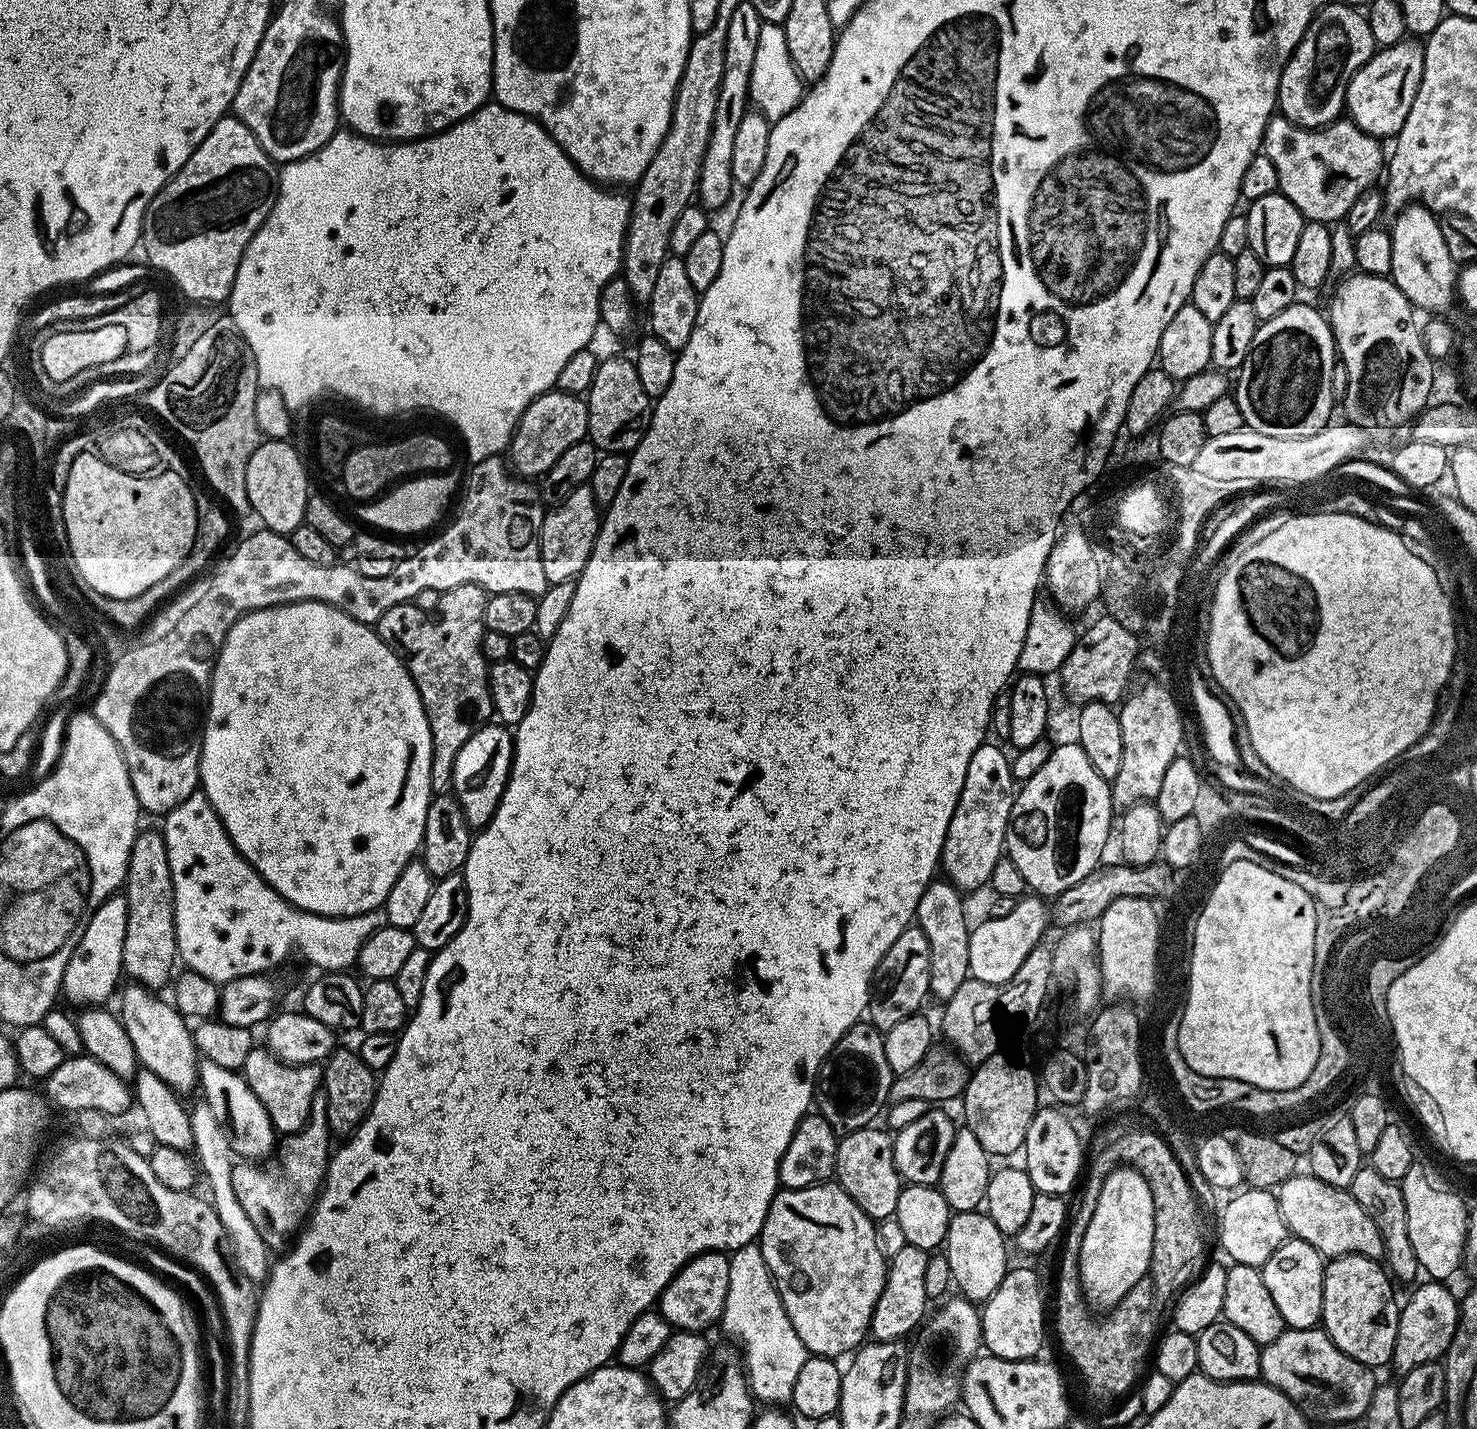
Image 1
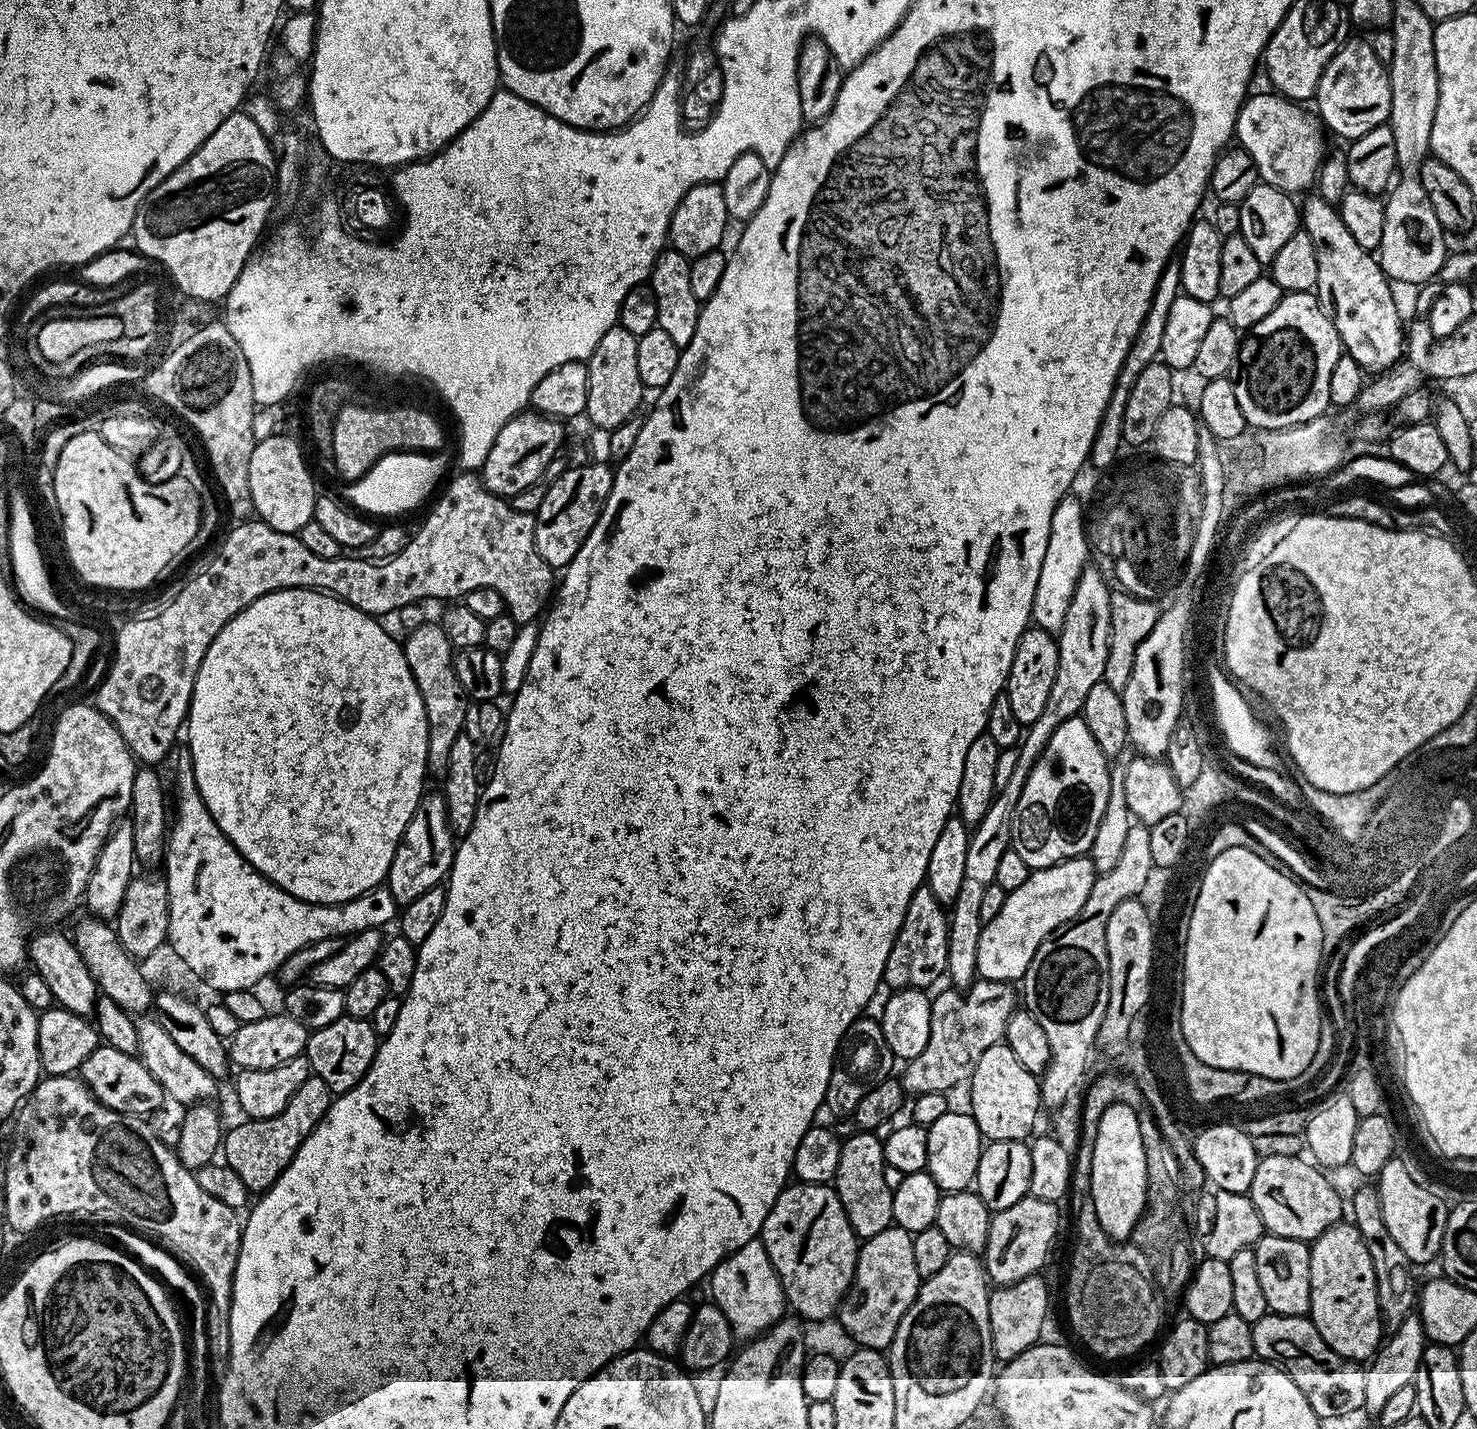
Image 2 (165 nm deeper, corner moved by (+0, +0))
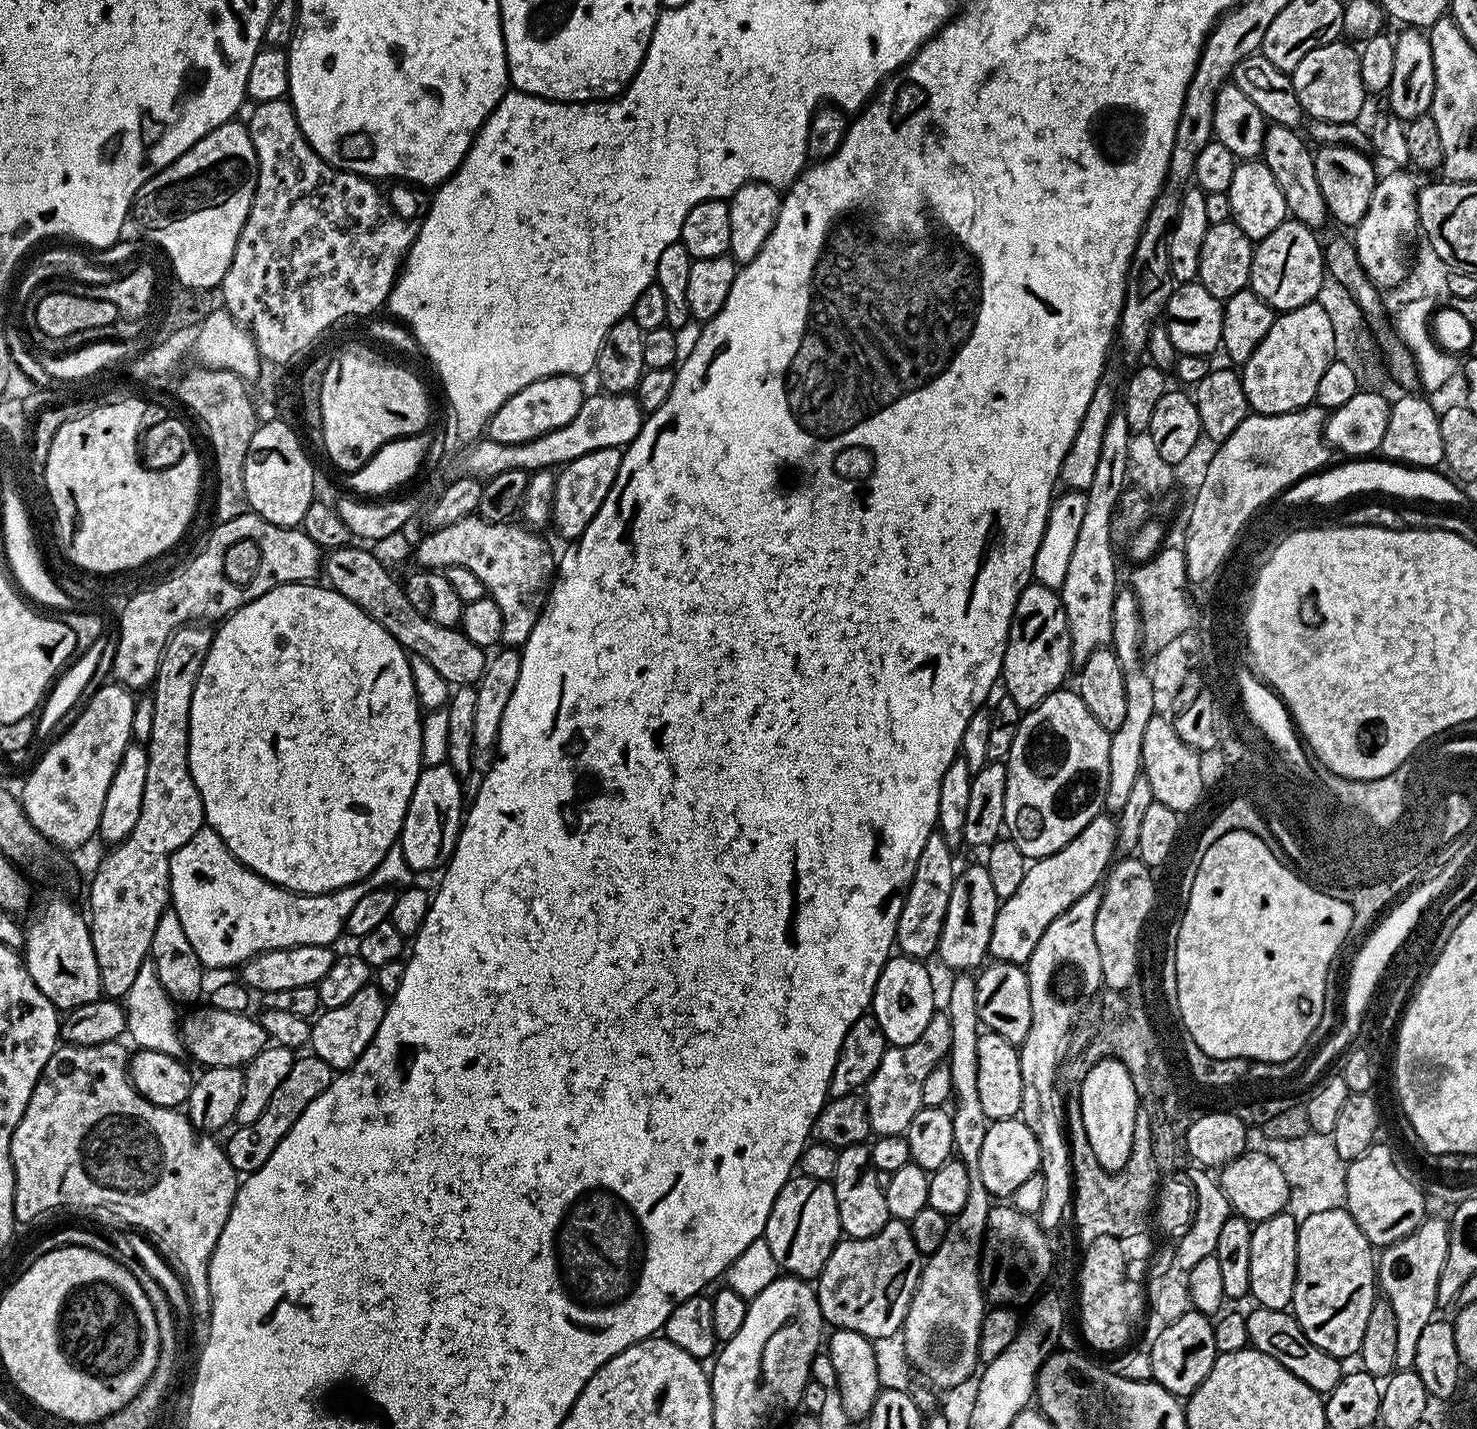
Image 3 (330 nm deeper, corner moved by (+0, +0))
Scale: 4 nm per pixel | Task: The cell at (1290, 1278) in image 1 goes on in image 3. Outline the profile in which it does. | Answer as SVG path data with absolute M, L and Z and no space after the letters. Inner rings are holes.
M1287 1210L1279 1212L1278 1214L1274 1214L1270 1218L1266 1218L1265 1220L1257 1220L1255 1221L1252 1237L1250 1238L1250 1286L1248 1287L1248 1291L1250 1293L1251 1299L1256 1299L1255 1303L1262 1308L1269 1308L1270 1310L1274 1310L1275 1312L1283 1312L1285 1310L1291 1309L1292 1307L1292 1299L1294 1298L1294 1282L1296 1281L1296 1275L1298 1274L1298 1230L1300 1229L1300 1225L1295 1216L1291 1216Z

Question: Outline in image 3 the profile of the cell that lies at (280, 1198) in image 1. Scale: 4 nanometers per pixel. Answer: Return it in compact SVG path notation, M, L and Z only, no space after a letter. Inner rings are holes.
M311 1054L297 1055L294 1066L290 1066L290 1071L286 1073L286 1079L278 1085L278 1090L274 1090L274 1095L270 1097L270 1103L266 1105L266 1110L255 1122L241 1124L231 1129L232 1137L229 1138L228 1144L223 1145L224 1153L228 1155L230 1166L238 1174L247 1174L256 1172L267 1160L270 1154L278 1147L278 1142L290 1134L290 1126L302 1118L302 1110L330 1086L334 1070L322 1062L322 1058Z

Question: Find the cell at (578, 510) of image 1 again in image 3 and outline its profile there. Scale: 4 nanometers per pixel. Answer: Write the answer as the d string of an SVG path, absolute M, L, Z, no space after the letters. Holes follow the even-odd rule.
M603 448L590 454L582 454L582 458L574 458L574 462L559 469L550 524L551 527L556 527L568 542L579 540L586 526L590 526L594 514L602 510L602 502L606 502L606 494L610 494L610 486L614 486L614 478L618 478L623 457L623 451L619 448Z

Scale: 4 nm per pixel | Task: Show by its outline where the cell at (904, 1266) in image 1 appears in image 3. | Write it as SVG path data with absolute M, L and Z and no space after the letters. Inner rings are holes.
M889 1219L888 1224L882 1226L882 1230L878 1230L878 1234L870 1238L841 1239L840 1243L834 1246L826 1266L821 1270L814 1284L823 1323L832 1324L833 1329L854 1330L871 1341L901 1331L916 1285L920 1280L921 1267L922 1255L915 1246L911 1230L905 1221Z

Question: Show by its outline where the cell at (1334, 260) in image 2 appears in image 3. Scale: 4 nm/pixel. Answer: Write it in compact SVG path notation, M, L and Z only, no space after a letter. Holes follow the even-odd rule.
M1272 124L1264 133L1264 151L1262 163L1274 174L1274 182L1278 182L1278 190L1286 198L1288 215L1307 228L1320 230L1330 217L1326 198L1322 198L1322 186L1318 186L1318 170L1316 157L1309 141L1295 128L1287 128L1281 124Z

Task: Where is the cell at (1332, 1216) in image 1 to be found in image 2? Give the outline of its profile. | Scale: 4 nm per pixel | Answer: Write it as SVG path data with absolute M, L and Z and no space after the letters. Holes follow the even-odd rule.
M1300 1156L1263 1157L1254 1170L1250 1195L1265 1229L1282 1238L1317 1240L1323 1232L1341 1223L1340 1215L1346 1212L1345 1201L1334 1190L1331 1179L1315 1163Z

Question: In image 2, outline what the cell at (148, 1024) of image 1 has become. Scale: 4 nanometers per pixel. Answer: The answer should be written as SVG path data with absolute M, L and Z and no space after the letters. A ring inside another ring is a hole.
M91 914L85 917L85 920L76 924L74 943L78 954L82 954L82 962L86 962L86 970L90 970L97 989L114 1002L118 1002L122 1010L133 1014L147 1013L147 1008L151 1009L154 1004L154 988L142 976L139 963L124 949L111 923Z

